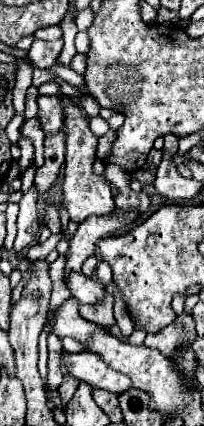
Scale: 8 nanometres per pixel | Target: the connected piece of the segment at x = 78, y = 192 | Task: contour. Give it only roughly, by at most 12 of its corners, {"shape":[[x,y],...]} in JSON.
{"shape":[[63,100],[63,204],[73,222],[115,210],[111,184],[93,174],[97,136]]}

